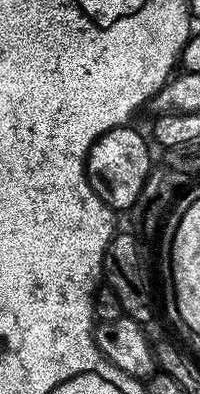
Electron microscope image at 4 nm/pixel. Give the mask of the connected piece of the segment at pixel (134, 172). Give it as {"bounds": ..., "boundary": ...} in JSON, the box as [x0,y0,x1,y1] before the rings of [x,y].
{"bounds":[86,124,154,212],"boundary":[[[125,124],[116,126],[110,132],[106,132],[94,143],[88,153],[88,163],[86,164],[86,173],[88,174],[88,183],[90,188],[94,188],[94,192],[99,198],[110,207],[113,212],[131,211],[132,206],[138,200],[138,196],[142,192],[142,184],[146,184],[149,174],[154,169],[154,161],[152,162],[152,154],[148,151],[148,142],[136,130],[131,130],[131,125]]]}

